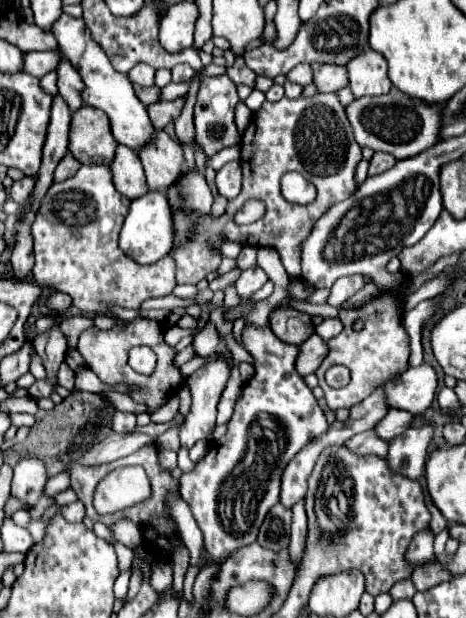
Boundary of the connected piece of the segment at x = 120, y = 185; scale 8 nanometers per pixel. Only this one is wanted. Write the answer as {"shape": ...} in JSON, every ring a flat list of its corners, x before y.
{"shape":[[120,144,118,150,116,150,116,158,110,164,110,168,112,168,112,174,114,174,116,190,120,194,124,194,126,198,134,200,134,198,144,196,148,192,144,168,140,164,136,150]]}

